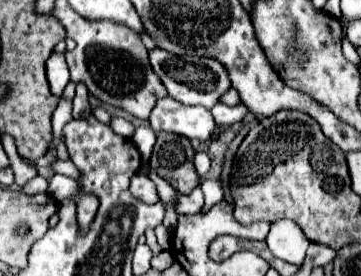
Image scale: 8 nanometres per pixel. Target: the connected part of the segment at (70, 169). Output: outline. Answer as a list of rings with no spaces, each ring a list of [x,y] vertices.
[[[52,159],[52,171],[54,173],[62,173],[62,175],[70,175],[74,179],[78,179],[78,169],[74,169],[74,163],[70,159]]]

